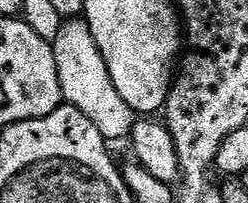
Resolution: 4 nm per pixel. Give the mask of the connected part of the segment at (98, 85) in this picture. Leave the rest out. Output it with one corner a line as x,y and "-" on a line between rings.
71,17
63,21
55,39
53,38
53,46
57,57
57,77
61,79
64,100
70,106
76,107
82,115
89,117
89,121
93,121
93,125
103,134
104,139
126,140
131,134
131,126
137,121
137,116
117,93
87,20

